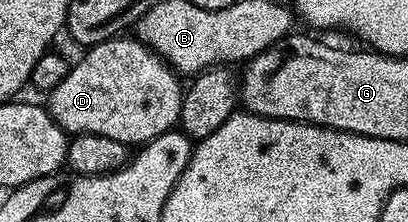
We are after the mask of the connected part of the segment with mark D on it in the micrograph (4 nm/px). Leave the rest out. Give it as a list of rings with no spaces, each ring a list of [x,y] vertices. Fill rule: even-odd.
[[[119,34],[83,52],[78,65],[74,64],[63,81],[48,92],[49,114],[67,134],[103,136],[127,146],[141,146],[178,124],[183,81],[137,38],[129,40],[126,34]]]

